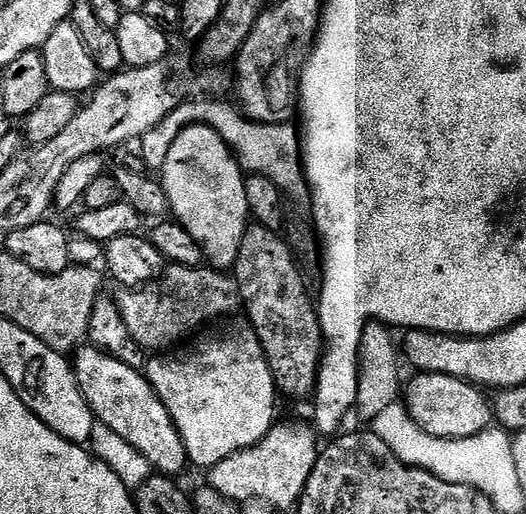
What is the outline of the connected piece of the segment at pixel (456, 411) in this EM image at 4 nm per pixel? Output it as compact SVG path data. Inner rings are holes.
M417 372L412 376L414 378L406 386L404 383L403 401L411 420L415 420L415 424L419 424L427 436L463 440L467 436L479 436L479 432L494 425L493 408L482 387L455 376L443 376L439 372Z

